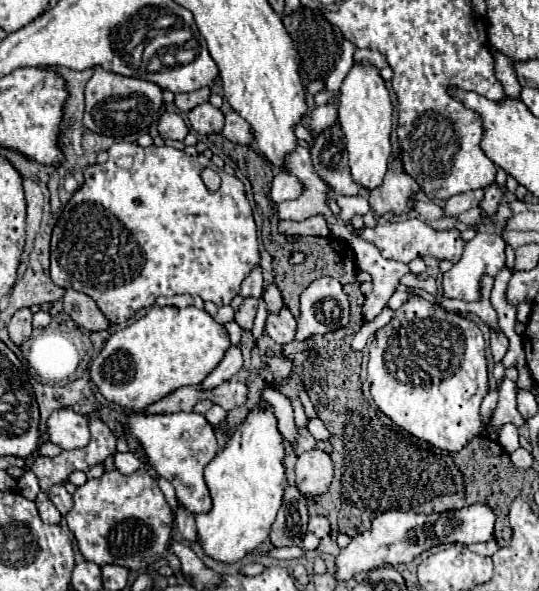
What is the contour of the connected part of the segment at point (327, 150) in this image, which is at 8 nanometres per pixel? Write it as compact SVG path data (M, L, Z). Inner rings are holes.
M340 123L324 129L316 135L310 149L316 173L332 187L336 195L358 195L360 189L350 179L346 137Z

